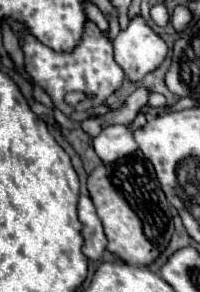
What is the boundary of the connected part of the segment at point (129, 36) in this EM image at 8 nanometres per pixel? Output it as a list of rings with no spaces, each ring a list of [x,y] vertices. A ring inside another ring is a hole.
[[[143,16],[131,18],[127,28],[117,34],[113,46],[115,62],[125,70],[129,80],[141,80],[161,66],[167,56],[167,44],[153,32]]]

